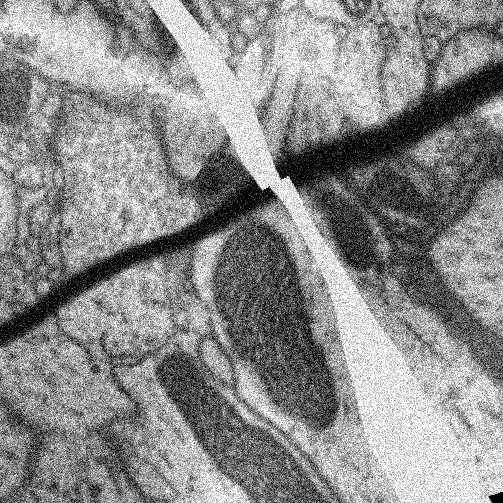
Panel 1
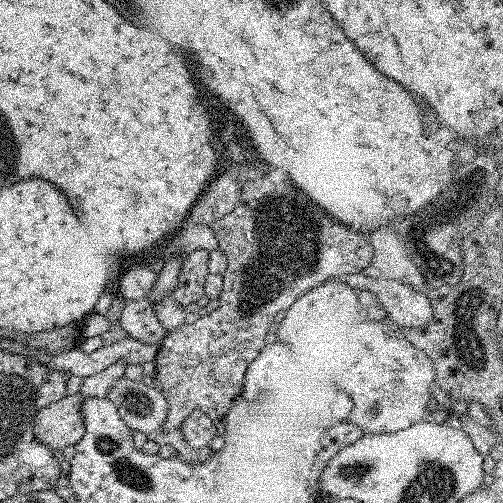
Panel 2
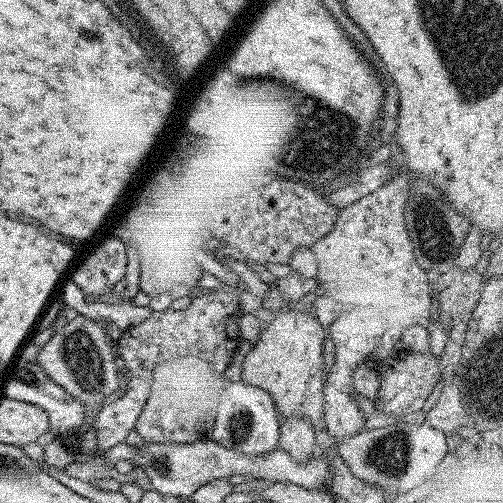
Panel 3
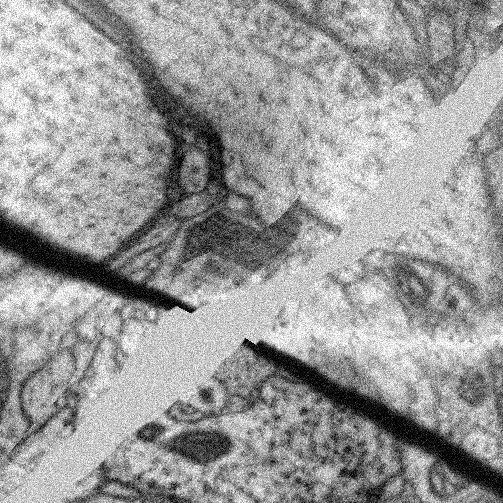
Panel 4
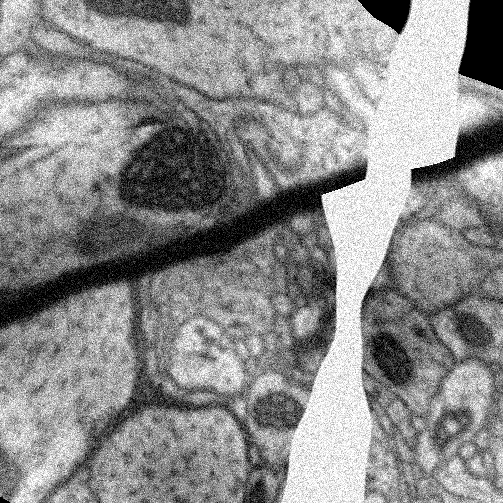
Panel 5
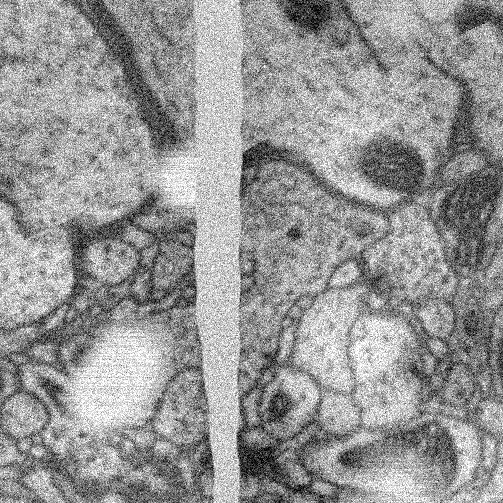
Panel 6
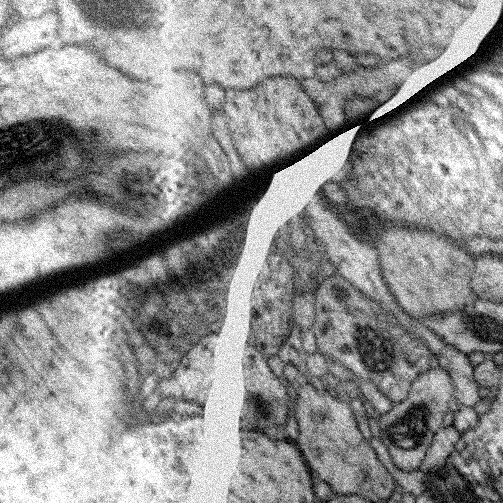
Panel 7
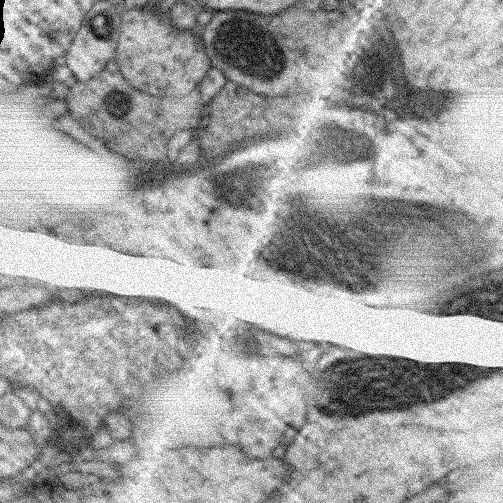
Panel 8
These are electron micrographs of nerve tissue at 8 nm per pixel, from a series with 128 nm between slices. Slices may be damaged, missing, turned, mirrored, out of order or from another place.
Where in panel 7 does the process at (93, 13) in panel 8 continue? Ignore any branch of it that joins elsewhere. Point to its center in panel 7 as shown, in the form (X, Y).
(408, 431)

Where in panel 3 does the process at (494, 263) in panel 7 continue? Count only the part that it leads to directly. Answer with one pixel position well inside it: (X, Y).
(298, 437)

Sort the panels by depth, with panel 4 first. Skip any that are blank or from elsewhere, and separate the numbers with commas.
4, 2, 6, 3, 5, 7, 1, 8

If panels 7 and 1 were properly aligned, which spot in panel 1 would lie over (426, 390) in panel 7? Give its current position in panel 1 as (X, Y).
(300, 11)

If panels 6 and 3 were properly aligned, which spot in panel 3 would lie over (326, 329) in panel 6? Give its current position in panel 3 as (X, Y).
(290, 328)

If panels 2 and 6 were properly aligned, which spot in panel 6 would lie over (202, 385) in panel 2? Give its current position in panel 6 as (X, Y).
(180, 369)

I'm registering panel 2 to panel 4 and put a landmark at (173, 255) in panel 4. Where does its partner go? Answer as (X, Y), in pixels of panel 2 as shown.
(243, 244)

